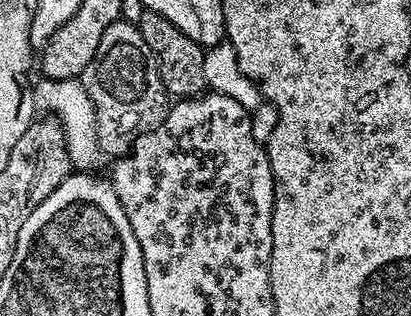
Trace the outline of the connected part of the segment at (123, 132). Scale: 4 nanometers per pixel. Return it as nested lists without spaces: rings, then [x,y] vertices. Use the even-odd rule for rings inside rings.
[[[120,20],[105,30],[93,60],[82,70],[79,81],[84,95],[94,106],[99,146],[109,158],[122,157],[127,154],[140,134],[155,130],[156,127],[162,125],[167,116],[169,95],[164,88],[163,81],[160,80],[156,58],[134,23]]]

